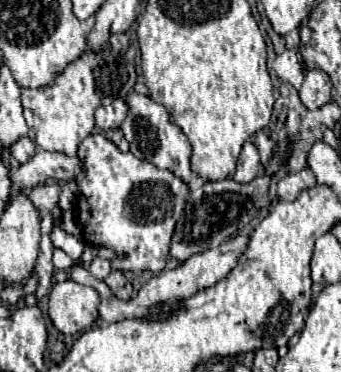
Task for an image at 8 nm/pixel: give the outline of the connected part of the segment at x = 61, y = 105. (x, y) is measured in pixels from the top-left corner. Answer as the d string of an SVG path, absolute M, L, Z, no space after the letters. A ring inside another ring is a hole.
M105 47L101 53L83 53L81 59L69 63L53 85L39 89L23 89L21 102L29 133L35 135L35 145L43 151L59 151L65 155L77 155L81 141L93 133L93 111L101 105L111 105L115 99L125 97L135 85L135 67L121 55L113 57Z

